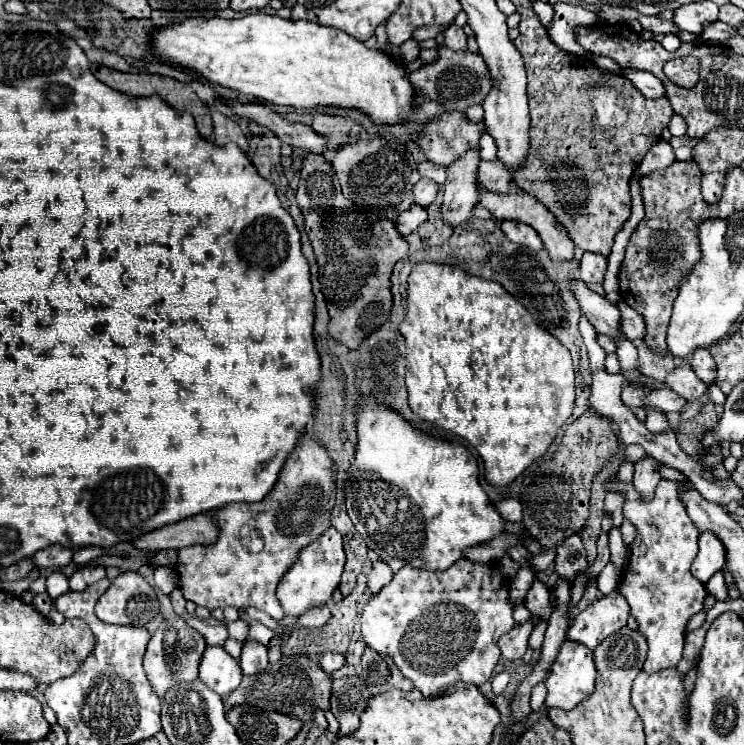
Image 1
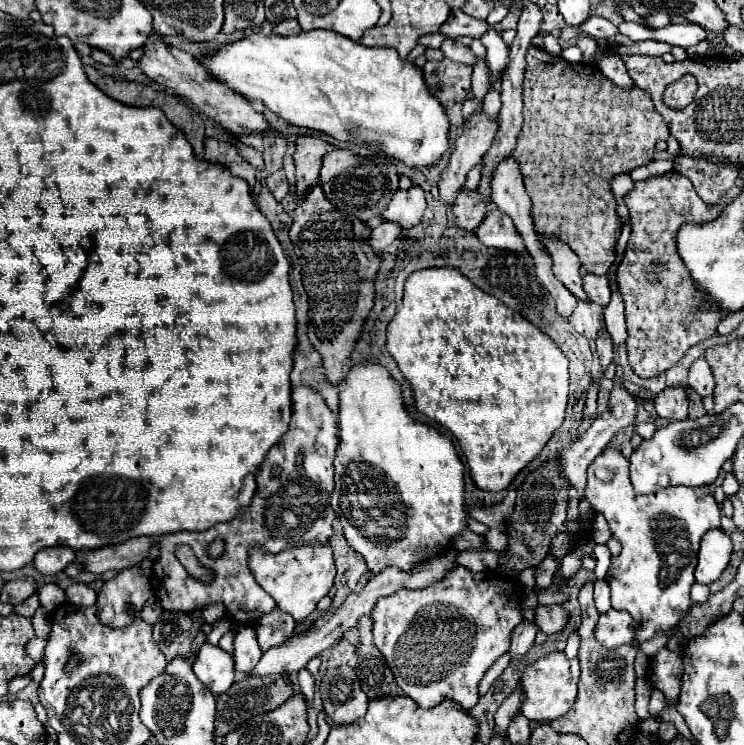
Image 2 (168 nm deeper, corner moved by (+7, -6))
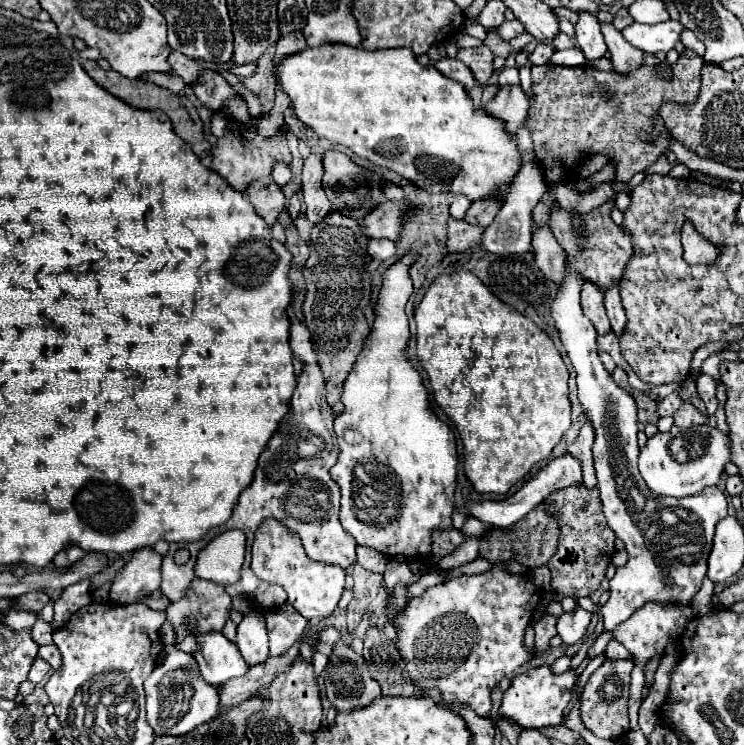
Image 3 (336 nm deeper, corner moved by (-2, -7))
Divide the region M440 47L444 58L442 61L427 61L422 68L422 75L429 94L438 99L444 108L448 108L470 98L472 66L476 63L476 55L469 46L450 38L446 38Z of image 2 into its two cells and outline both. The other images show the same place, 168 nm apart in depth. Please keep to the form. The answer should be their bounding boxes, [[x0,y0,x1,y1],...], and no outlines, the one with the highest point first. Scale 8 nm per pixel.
[[440,38,476,66],[422,61,472,108]]

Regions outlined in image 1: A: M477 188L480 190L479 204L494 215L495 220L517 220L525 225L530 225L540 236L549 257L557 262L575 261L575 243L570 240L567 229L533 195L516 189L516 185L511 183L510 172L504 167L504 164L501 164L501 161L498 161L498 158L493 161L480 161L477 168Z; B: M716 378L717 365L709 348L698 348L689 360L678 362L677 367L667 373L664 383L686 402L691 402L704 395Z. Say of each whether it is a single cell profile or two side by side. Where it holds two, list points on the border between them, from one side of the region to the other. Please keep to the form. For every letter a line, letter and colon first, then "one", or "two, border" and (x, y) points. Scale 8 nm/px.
A: two, border (516, 190), (506, 193), (490, 192), (486, 189), (480, 191)
B: two, border (689, 360), (691, 369), (708, 385)

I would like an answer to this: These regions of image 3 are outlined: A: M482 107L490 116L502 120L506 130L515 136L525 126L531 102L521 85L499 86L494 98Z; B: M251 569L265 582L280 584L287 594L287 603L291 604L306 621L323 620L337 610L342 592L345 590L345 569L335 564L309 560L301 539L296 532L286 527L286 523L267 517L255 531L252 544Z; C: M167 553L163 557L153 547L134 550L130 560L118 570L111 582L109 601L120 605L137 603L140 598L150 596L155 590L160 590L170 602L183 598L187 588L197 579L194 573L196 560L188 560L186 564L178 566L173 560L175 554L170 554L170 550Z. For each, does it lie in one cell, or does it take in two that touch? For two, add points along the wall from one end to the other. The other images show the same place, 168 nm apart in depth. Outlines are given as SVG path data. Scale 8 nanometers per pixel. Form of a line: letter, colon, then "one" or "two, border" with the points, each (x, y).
A: one
B: one
C: two, border (163, 557), (160, 564), (159, 589)

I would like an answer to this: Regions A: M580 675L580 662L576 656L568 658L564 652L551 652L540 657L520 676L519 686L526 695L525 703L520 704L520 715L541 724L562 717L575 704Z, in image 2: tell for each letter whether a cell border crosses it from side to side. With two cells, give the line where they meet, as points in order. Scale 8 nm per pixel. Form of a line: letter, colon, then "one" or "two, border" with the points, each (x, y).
A: one

